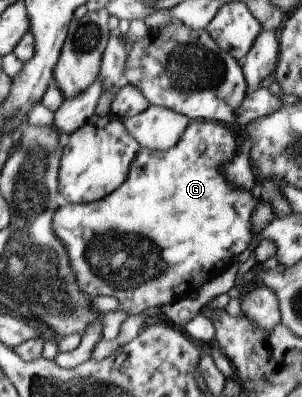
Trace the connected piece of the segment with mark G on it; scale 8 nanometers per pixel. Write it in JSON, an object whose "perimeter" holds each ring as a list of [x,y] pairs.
{"perimeter":[[[191,120],[178,144],[167,151],[155,151],[141,147],[131,164],[128,178],[124,181],[124,184],[121,184],[106,198],[93,203],[68,204],[67,206],[57,207],[51,224],[52,234],[62,241],[67,248],[69,260],[72,260],[70,264],[76,278],[78,278],[79,287],[91,297],[115,296],[120,300],[121,307],[119,309],[126,310],[129,316],[132,316],[144,312],[147,308],[163,307],[187,297],[189,293],[197,292],[205,282],[213,279],[214,276],[228,270],[234,259],[237,259],[246,248],[252,248],[259,240],[258,234],[253,231],[251,216],[261,199],[255,196],[250,189],[235,189],[221,173],[221,165],[231,161],[237,155],[239,146],[240,143],[234,128],[209,120]]]}

